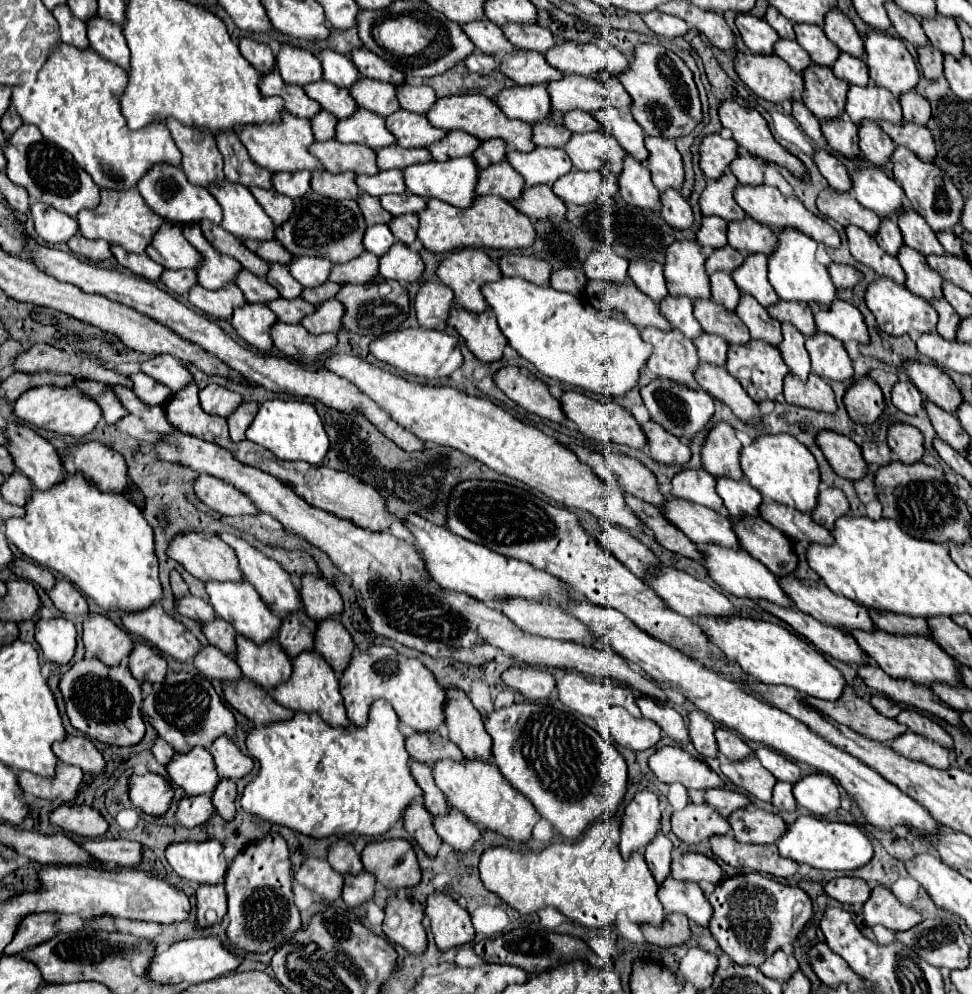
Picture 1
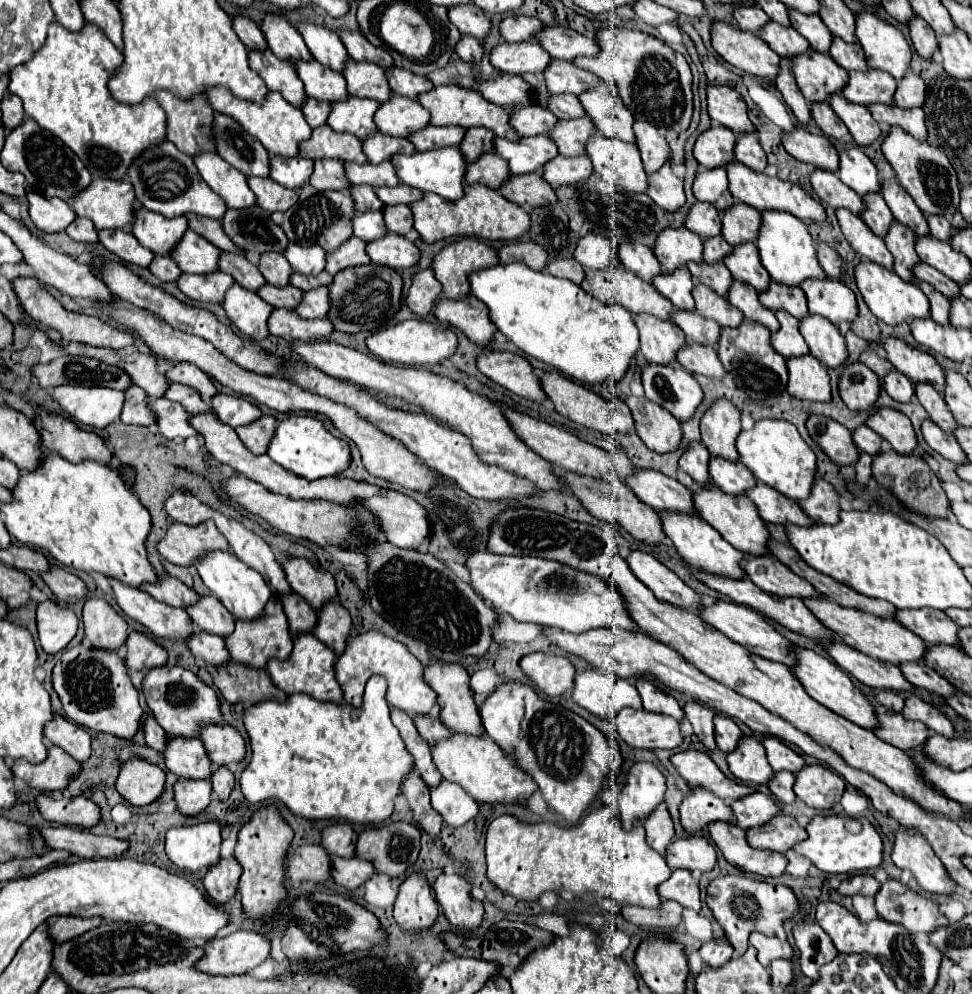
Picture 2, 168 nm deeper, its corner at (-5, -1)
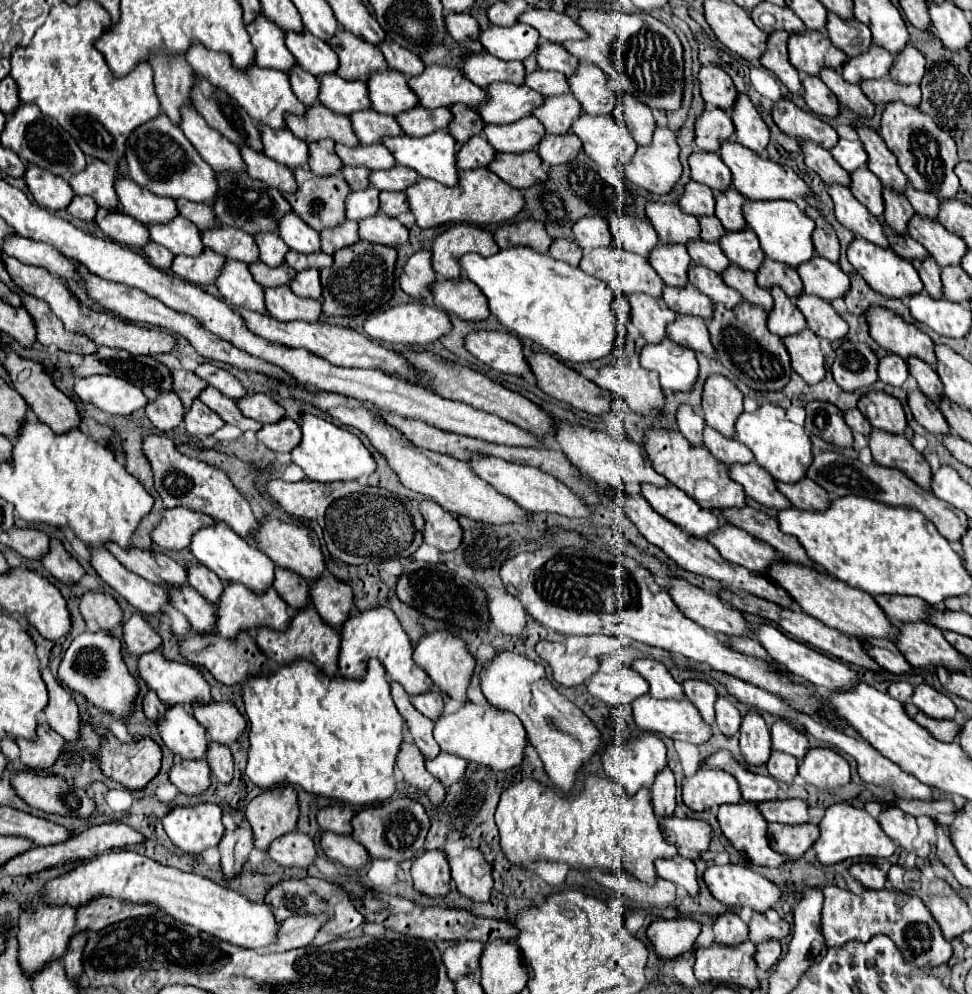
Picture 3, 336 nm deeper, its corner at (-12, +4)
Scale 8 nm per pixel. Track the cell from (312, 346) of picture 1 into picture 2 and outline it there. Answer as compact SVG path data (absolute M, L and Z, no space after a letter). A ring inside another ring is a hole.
M273 309L267 327L271 335L293 341L317 341L333 333L329 319L303 319L293 309Z

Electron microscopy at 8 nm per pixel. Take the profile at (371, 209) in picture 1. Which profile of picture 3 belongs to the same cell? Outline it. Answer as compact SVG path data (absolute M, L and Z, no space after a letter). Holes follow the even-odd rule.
M344 166L342 168L342 174L344 174L344 180L348 182L348 186L352 190L360 190L360 188L368 188L370 186L370 170L368 168L352 168L352 166Z

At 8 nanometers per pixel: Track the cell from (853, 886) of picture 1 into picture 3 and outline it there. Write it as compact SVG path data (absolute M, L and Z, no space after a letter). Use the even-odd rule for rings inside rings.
M858 862L848 868L850 876L868 890L882 890L886 886L886 874L868 862Z

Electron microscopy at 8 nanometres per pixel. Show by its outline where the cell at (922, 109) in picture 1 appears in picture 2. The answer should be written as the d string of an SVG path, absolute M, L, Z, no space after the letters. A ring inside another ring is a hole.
M907 71L905 77L899 81L895 95L893 95L895 103L899 107L911 109L911 107L921 107L923 99L925 99L925 83L919 75L915 75L913 71Z

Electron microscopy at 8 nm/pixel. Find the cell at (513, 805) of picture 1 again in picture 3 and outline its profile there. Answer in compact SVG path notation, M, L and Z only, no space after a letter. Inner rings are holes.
M464 702L458 712L442 714L434 726L434 740L438 742L442 752L460 756L466 762L476 762L492 772L504 772L520 766L524 760L524 748L528 744L522 722L510 712L492 708L488 702L482 706Z

